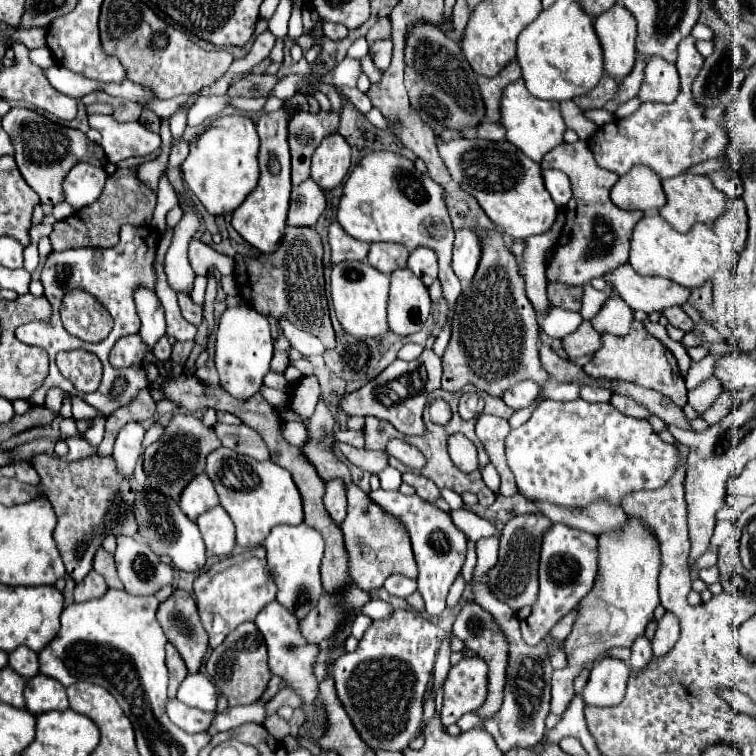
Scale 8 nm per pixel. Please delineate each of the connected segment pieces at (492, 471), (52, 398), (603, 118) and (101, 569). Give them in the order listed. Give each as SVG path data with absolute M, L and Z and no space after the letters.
M488 464L488 466L482 470L482 478L484 478L486 486L488 486L496 496L500 496L500 476L498 476L498 472L496 472L496 468L494 468L492 464Z
M52 388L48 391L45 399L45 406L56 413L59 413L65 394L59 388Z
M600 108L600 110L588 110L588 112L584 112L584 114L586 114L594 124L598 124L598 126L604 126L604 124L616 120L616 116L614 116L612 112L604 110L604 108Z
M98 548L94 560L92 560L92 568L104 576L108 588L122 588L122 582L116 574L116 566L114 566L114 556L110 552L106 552L104 548Z

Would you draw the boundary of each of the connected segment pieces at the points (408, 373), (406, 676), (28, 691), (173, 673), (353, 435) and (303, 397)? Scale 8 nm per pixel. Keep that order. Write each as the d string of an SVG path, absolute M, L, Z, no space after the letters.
M424 350L412 362L404 362L398 358L360 390L350 394L332 392L332 396L336 398L338 410L342 410L346 416L376 416L394 424L396 430L400 430L402 434L414 436L414 434L424 434L426 430L422 422L422 412L428 402L428 394L440 388L440 376L442 376L442 360L432 350Z
M394 610L394 614L388 620L376 620L366 634L362 636L358 650L352 654L340 656L332 666L330 664L316 664L316 676L322 682L324 678L334 680L336 696L342 702L346 714L350 716L356 732L360 738L376 752L376 750L392 750L402 752L410 746L414 738L422 732L422 708L424 708L424 696L428 682L432 678L434 668L434 656L440 646L438 640L438 626L434 622L428 622L420 614L412 610Z
M36 674L26 682L24 698L26 698L26 710L36 716L50 710L68 708L66 688L54 678L48 678L44 674Z
M166 644L166 666L170 672L170 686L168 686L168 696L176 698L176 690L180 686L180 682L186 678L186 666L178 654L178 650L172 644Z
M336 430L336 442L346 442L350 446L356 448L364 448L364 434L362 432L354 432L354 430Z
M306 376L298 384L294 384L290 392L290 406L296 414L310 418L320 398L320 384L316 376Z

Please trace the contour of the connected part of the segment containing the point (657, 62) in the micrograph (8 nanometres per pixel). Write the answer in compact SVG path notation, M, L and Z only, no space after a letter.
M650 58L644 70L644 82L640 86L640 100L656 100L656 102L672 102L680 90L680 76L674 64L664 58Z

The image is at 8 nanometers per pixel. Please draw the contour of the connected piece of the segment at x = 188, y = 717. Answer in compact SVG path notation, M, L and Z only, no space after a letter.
M170 700L168 702L168 718L180 726L182 730L186 730L188 734L198 734L198 732L206 732L214 720L216 712L208 714L196 708L188 708L178 700Z

